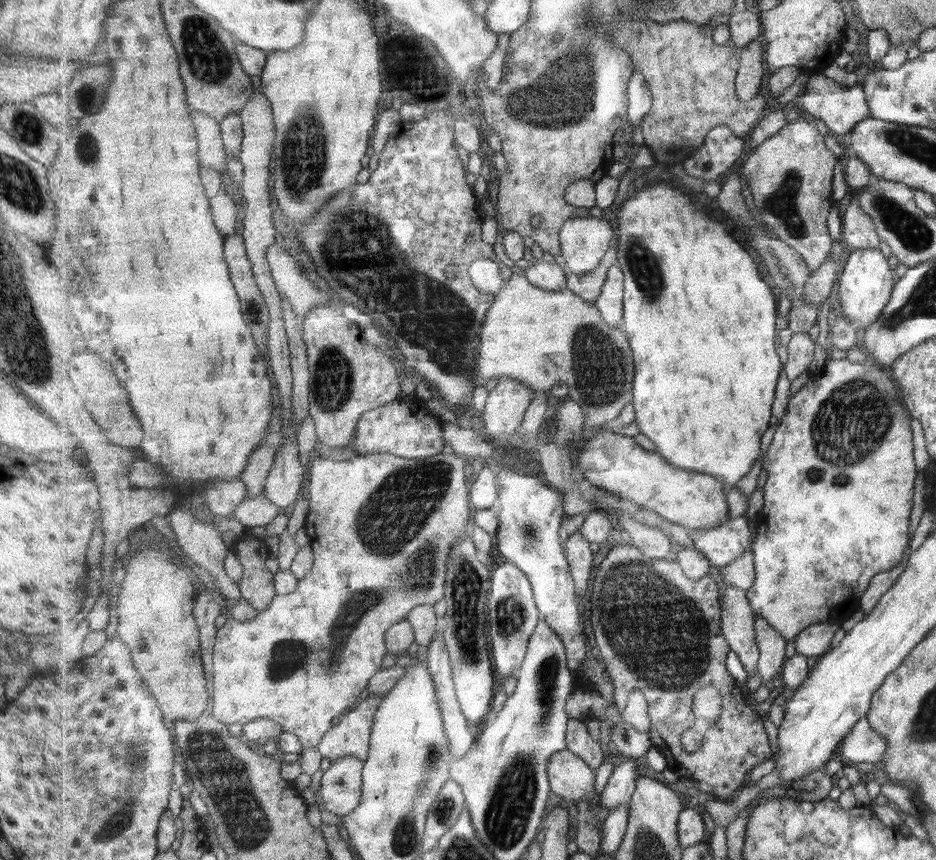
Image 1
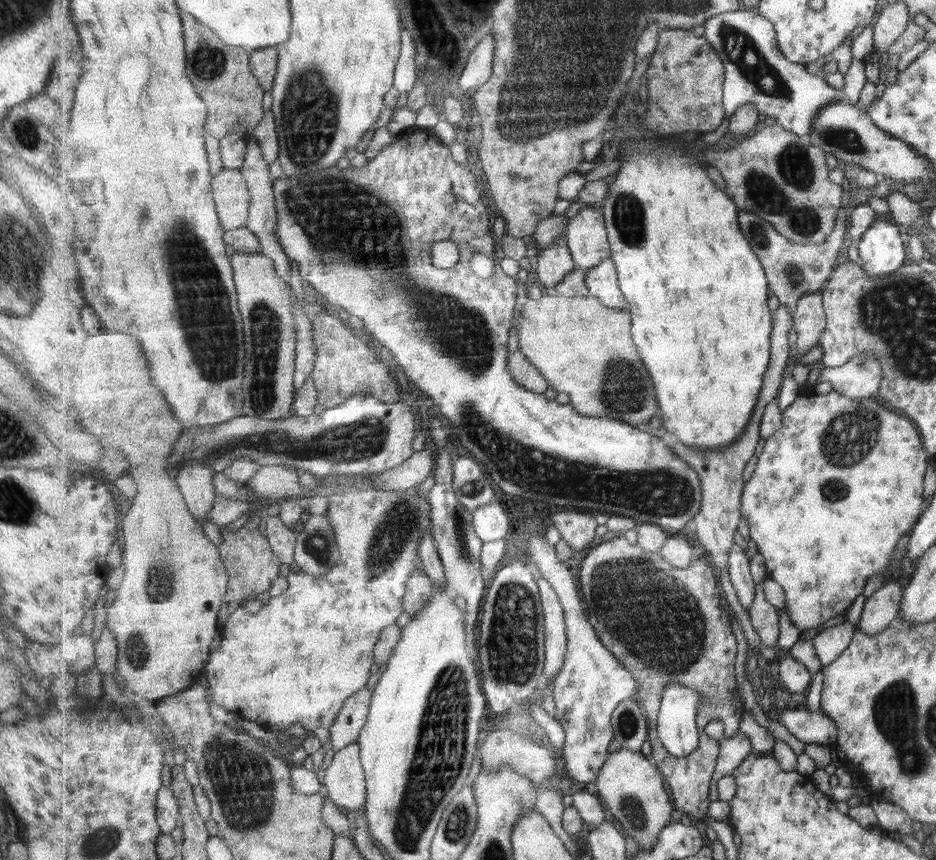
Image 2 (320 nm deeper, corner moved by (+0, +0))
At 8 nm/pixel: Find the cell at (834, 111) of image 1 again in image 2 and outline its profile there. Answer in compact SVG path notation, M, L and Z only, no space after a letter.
M738 10L718 14L717 16L708 18L704 22L705 32L704 37L709 39L717 54L724 61L726 68L725 82L724 82L724 107L725 112L729 118L739 110L744 104L754 104L761 114L773 117L777 123L785 127L789 132L795 134L811 134L811 125L819 111L827 106L829 103L839 101L853 104L858 103L858 94L861 87L866 83L865 75L863 73L863 62L855 59L850 60L848 72L844 76L843 89L833 88L829 86L823 79L821 73L810 74L804 64L796 63L789 60L780 49L774 24L767 20L760 13L753 13L749 10Z

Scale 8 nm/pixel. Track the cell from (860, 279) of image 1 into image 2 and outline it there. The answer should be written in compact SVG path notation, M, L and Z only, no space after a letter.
M881 218L873 219L856 243L858 263L869 278L881 278L898 270L905 260L905 246L897 228Z

